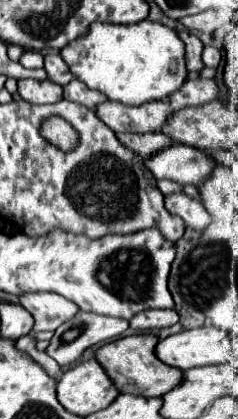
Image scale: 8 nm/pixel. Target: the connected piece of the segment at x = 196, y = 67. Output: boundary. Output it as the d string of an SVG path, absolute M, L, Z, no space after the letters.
M188 29L180 31L178 35L180 35L180 39L186 45L186 65L188 65L188 71L192 71L192 73L202 71L204 69L204 63L202 63L202 49L204 49L204 45L202 45L202 41Z

